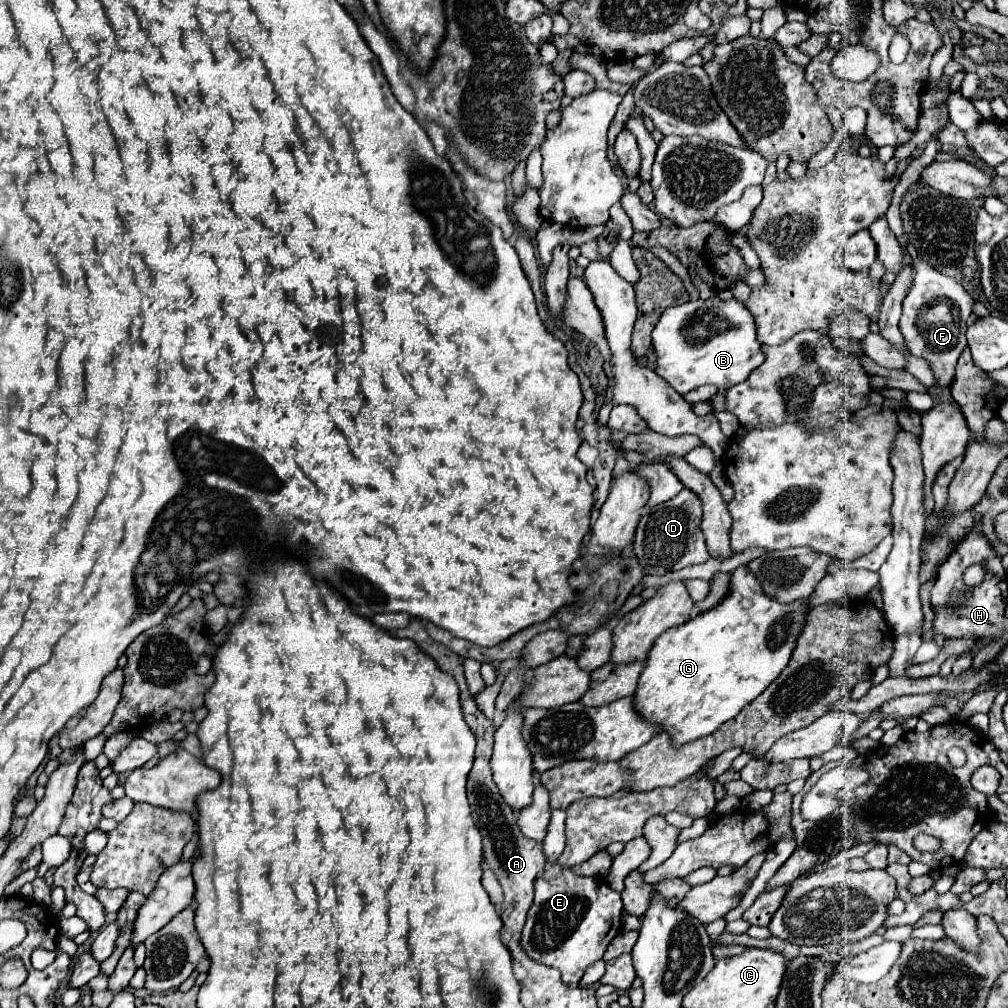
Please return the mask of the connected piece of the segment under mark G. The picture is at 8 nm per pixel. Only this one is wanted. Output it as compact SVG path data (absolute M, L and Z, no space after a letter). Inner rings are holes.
M738 567L732 573L730 593L720 601L720 605L698 613L680 627L672 627L660 635L646 657L646 667L640 675L638 689L634 695L636 711L652 721L660 723L666 733L672 735L676 745L706 737L714 733L720 725L734 719L748 703L752 703L788 665L788 659L796 647L806 617L808 601L798 599L794 603L780 603L762 593L760 583L754 579L750 569Z

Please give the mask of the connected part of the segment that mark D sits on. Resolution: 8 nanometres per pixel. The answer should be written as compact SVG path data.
M682 489L672 501L666 501L664 505L646 509L640 517L640 525L636 529L634 539L636 559L646 569L646 573L666 575L672 571L680 571L688 565L708 561L710 553L700 531L700 519L702 519L700 499L690 489Z

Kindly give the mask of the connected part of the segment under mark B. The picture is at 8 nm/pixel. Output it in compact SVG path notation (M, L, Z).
M702 299L668 307L652 331L652 345L658 355L656 373L664 377L678 393L688 393L708 383L720 389L730 389L732 385L742 383L750 375L750 371L764 361L764 355L760 351L760 341L756 339L756 323L752 319L752 313L736 299L722 303L734 303L734 321L730 323L728 329L714 333L706 341L690 341L686 337L686 325L692 319L696 319L696 313L700 309L708 307Z

